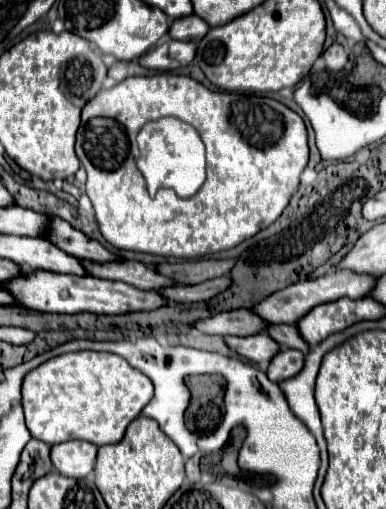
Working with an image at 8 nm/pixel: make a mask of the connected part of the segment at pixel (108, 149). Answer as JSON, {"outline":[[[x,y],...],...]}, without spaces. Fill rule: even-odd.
{"outline":[[[158,73],[158,75],[150,75],[150,77],[128,77],[122,83],[114,85],[108,91],[100,91],[90,103],[86,103],[86,107],[82,109],[82,125],[76,137],[76,155],[80,159],[80,163],[84,165],[86,173],[88,173],[88,181],[86,181],[86,195],[90,197],[94,211],[96,211],[96,221],[100,227],[100,233],[104,235],[104,239],[114,245],[116,249],[128,249],[128,251],[144,251],[144,253],[154,253],[154,255],[164,255],[164,257],[184,257],[184,259],[196,259],[196,257],[204,257],[210,253],[218,253],[218,251],[226,251],[232,249],[236,245],[240,245],[242,241],[254,237],[258,231],[270,227],[286,209],[286,205],[290,203],[292,193],[298,189],[300,183],[300,175],[304,171],[304,167],[308,165],[308,157],[310,157],[310,149],[308,149],[308,131],[306,125],[302,121],[302,117],[298,113],[294,113],[292,109],[288,109],[284,103],[274,101],[270,97],[264,95],[256,95],[256,93],[226,93],[226,91],[212,91],[208,87],[204,87],[202,83],[198,83],[192,77],[186,75],[174,75],[174,73]],[[162,117],[178,117],[186,123],[190,123],[202,143],[206,145],[206,157],[208,157],[208,175],[204,185],[198,189],[196,195],[188,197],[188,199],[180,199],[178,195],[174,195],[174,191],[158,191],[156,197],[150,197],[146,191],[146,181],[142,179],[142,173],[136,167],[136,159],[138,159],[138,145],[136,145],[136,135],[138,131],[144,127],[144,123],[148,121],[156,121]]]}

